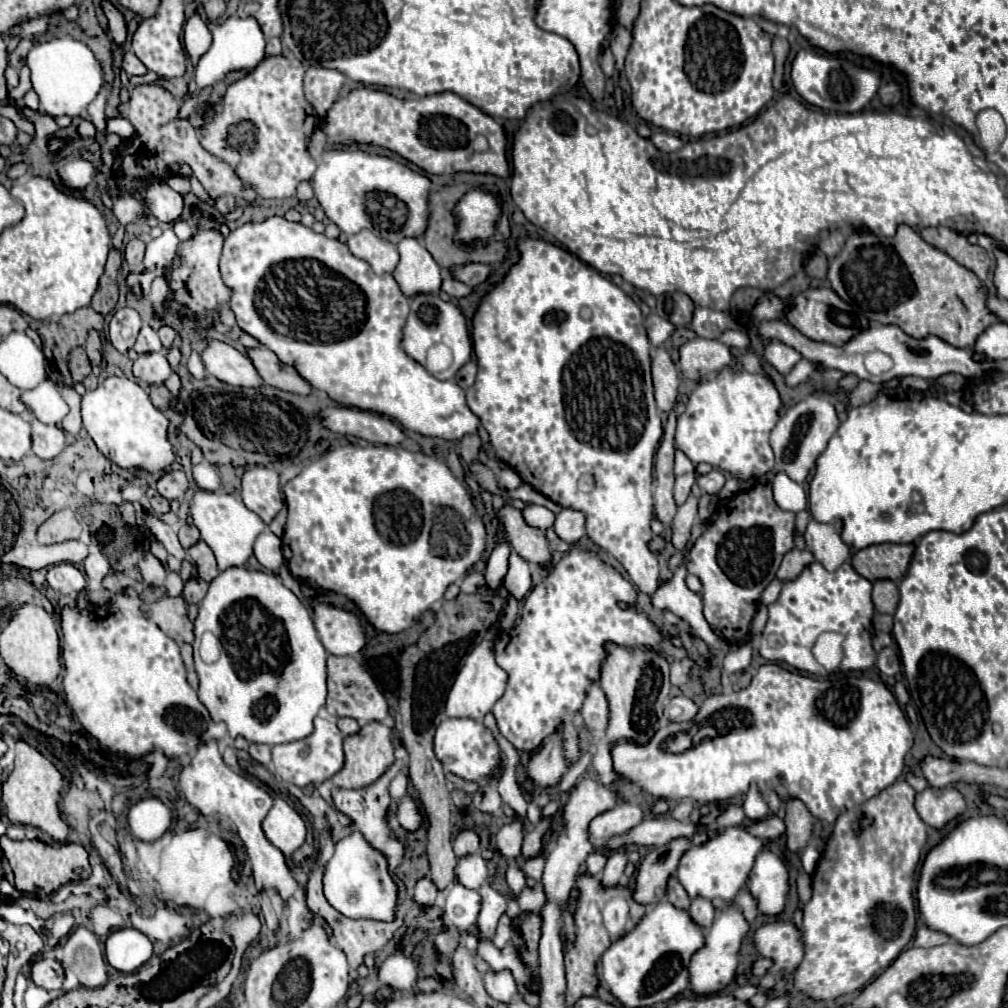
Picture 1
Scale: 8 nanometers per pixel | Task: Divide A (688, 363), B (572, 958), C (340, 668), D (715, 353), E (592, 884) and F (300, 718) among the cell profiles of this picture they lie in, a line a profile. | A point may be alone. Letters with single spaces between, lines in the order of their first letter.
A D
B E
C
F

